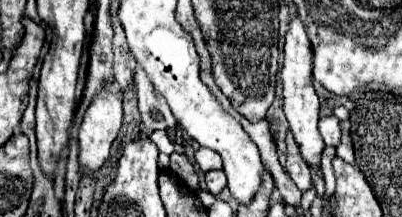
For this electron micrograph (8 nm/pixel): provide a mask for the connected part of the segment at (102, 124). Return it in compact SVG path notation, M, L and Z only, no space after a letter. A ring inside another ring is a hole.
M104 83L102 89L96 93L96 97L90 101L88 111L84 113L84 121L80 125L80 167L88 173L96 173L104 161L108 159L112 141L118 135L118 129L122 125L122 93L114 91L114 83Z

